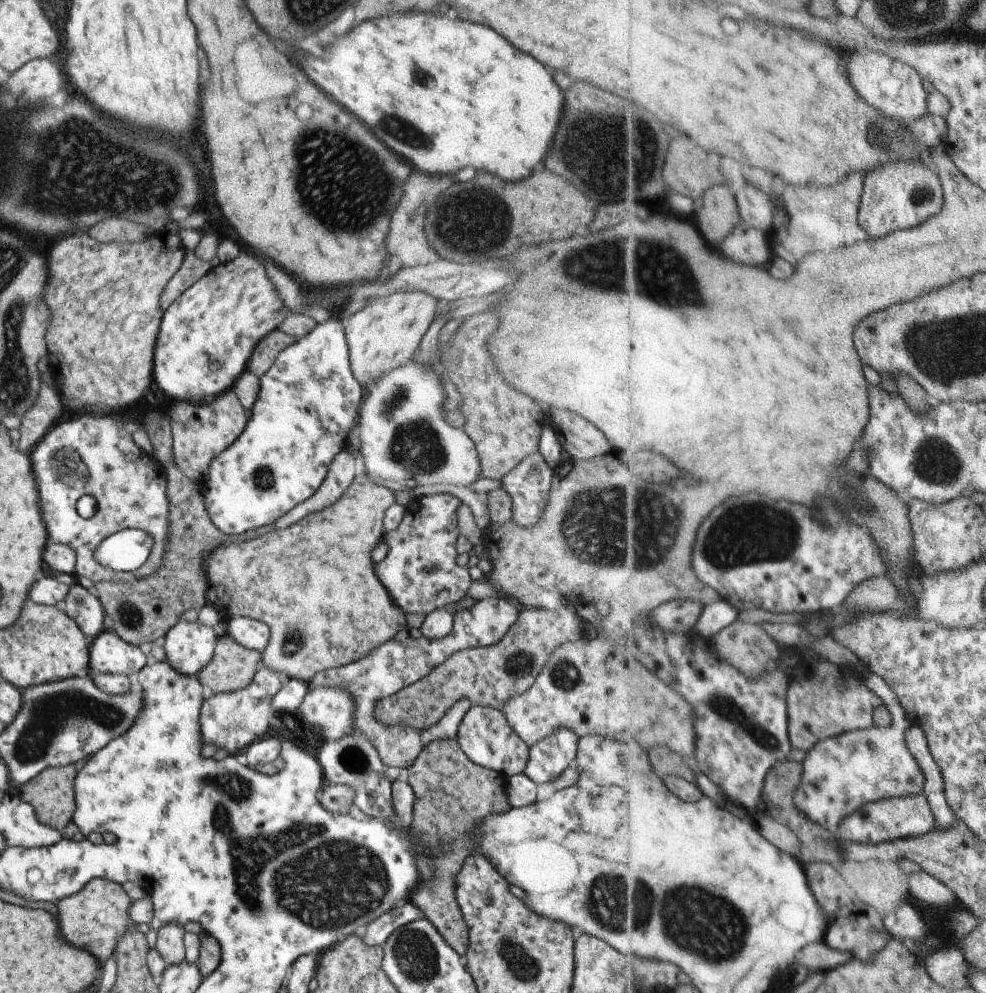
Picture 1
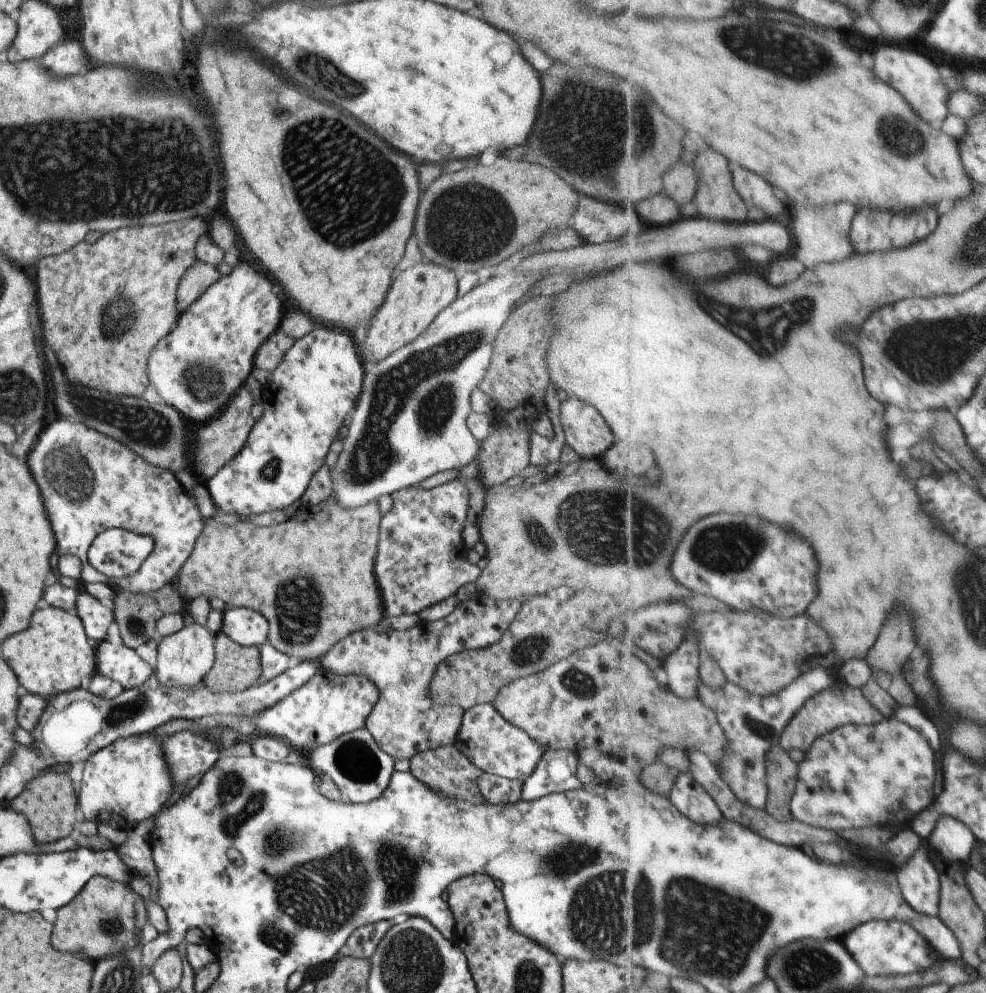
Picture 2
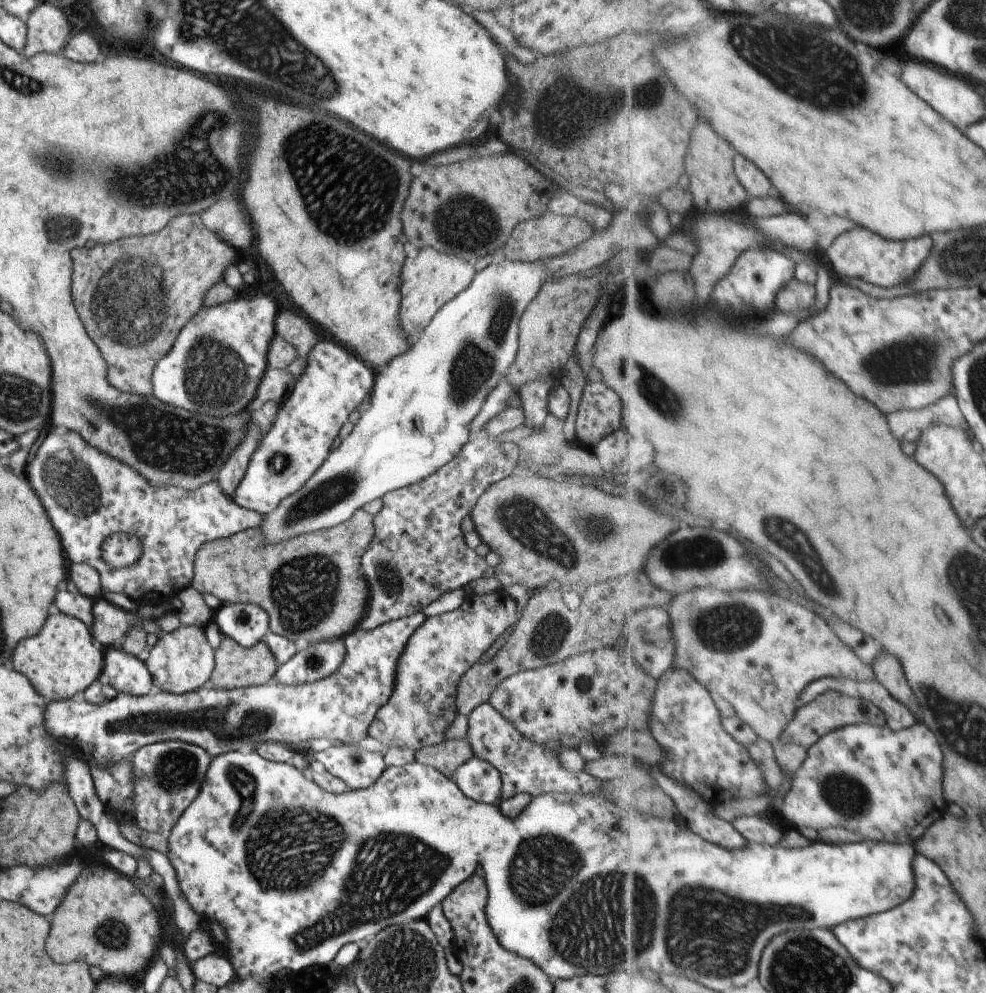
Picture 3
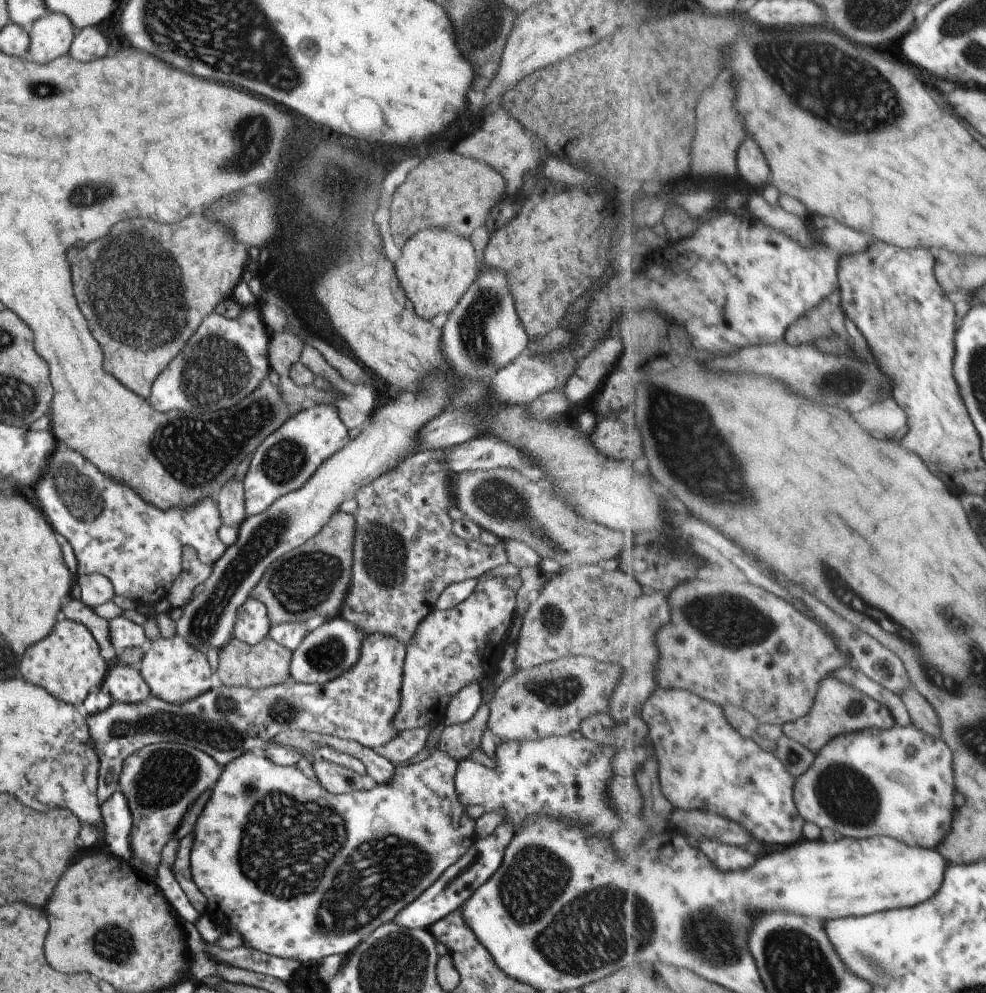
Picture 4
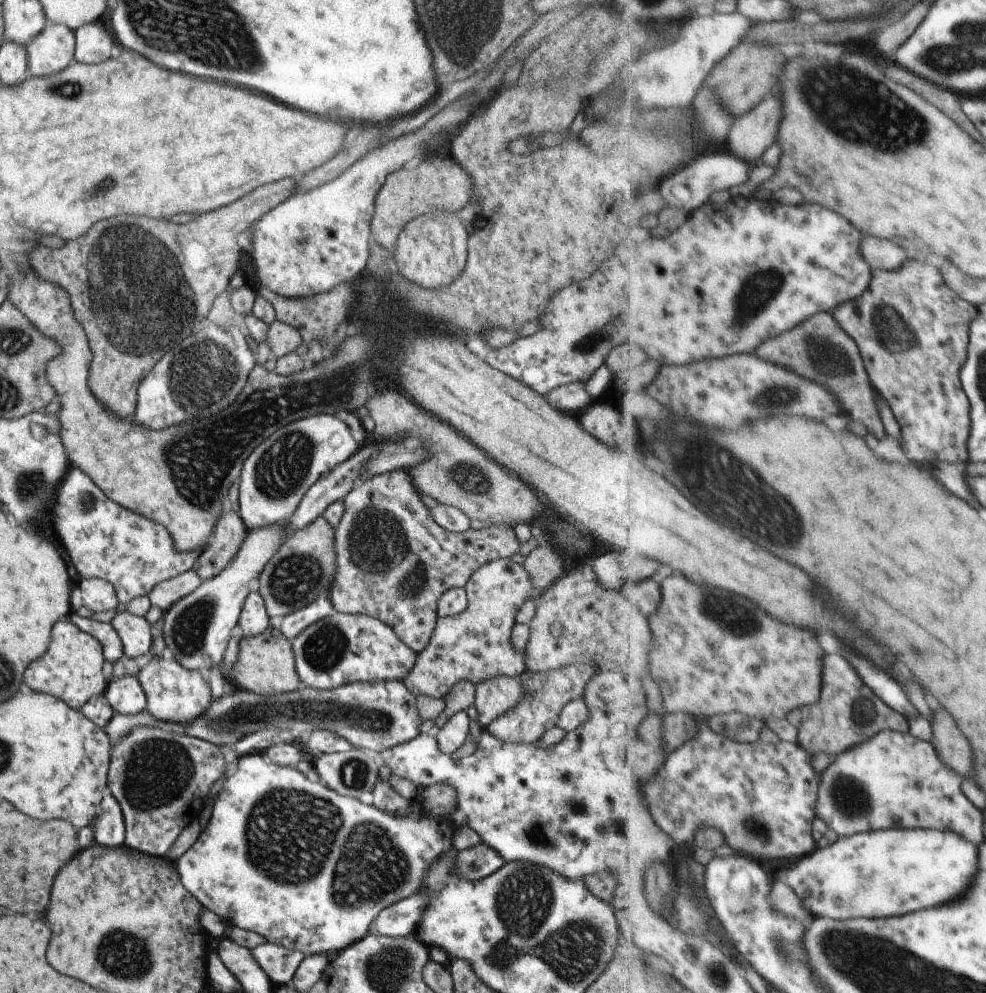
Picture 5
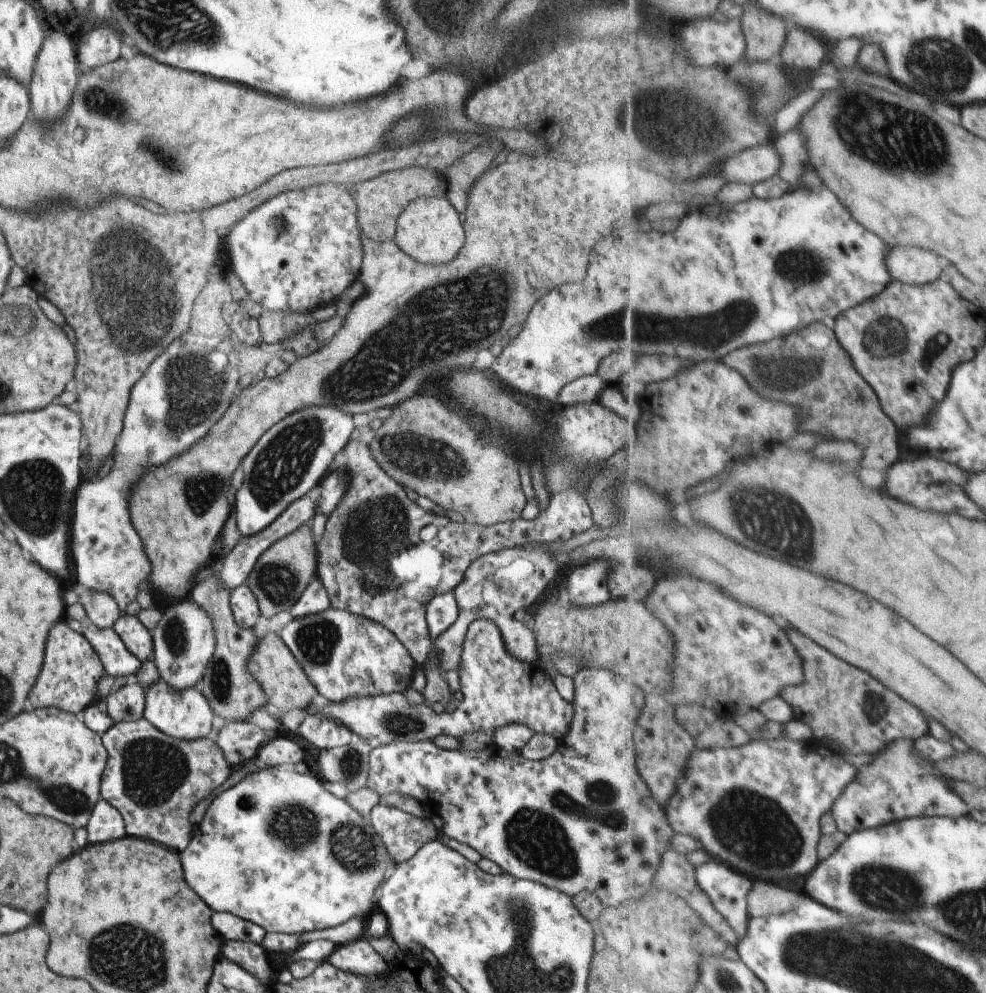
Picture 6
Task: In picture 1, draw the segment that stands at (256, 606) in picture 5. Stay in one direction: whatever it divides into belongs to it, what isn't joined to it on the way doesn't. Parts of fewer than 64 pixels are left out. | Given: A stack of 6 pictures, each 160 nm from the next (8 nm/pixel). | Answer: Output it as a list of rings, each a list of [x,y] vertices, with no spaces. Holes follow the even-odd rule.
[[[225,616],[226,634],[248,649],[261,652],[270,634],[263,621],[251,617]]]

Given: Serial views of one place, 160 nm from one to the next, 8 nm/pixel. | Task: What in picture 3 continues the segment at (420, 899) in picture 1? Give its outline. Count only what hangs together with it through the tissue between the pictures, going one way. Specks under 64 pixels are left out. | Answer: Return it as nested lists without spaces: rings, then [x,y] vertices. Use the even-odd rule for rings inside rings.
[[[467,738],[459,740],[444,739],[439,744],[433,744],[415,751],[415,761],[418,764],[429,766],[449,776],[455,768],[467,762],[472,756],[471,746]]]

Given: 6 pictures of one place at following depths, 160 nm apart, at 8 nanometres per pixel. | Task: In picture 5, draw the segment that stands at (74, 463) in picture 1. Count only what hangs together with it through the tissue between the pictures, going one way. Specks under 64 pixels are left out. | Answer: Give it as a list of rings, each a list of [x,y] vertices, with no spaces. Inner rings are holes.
[[[71,466],[57,486],[51,512],[53,530],[50,533],[65,546],[80,579],[99,578],[109,582],[117,601],[124,605],[132,599],[147,596],[159,582],[189,571],[205,549],[204,545],[178,552],[163,526],[111,502],[93,482],[84,479],[79,468]]]

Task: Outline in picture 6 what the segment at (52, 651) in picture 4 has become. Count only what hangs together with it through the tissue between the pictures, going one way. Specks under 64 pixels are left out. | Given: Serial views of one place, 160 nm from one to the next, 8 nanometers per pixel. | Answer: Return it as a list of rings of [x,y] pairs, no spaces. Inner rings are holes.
[[[66,619],[55,622],[49,628],[45,642],[44,657],[40,673],[29,691],[29,704],[33,708],[53,707],[59,710],[77,714],[97,698],[96,684],[103,676],[103,670],[98,654],[87,642],[81,632],[73,631]]]

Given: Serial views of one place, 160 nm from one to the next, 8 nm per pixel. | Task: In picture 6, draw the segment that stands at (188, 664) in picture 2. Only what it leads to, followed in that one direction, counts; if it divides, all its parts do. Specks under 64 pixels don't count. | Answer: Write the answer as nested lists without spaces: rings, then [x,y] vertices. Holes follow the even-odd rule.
[[[157,679],[144,691],[142,717],[162,733],[173,738],[188,741],[189,739],[207,736],[209,730],[211,730],[212,715],[209,703],[205,700],[204,694],[200,691],[198,685],[177,690],[163,679]]]

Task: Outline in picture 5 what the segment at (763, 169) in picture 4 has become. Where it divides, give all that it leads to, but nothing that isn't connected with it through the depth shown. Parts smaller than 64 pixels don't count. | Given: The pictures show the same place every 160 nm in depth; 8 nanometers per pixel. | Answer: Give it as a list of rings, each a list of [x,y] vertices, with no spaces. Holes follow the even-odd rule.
[[[771,98],[747,112],[739,122],[735,122],[735,130],[731,128],[731,152],[745,162],[755,162],[761,158],[777,140],[781,114],[783,112],[777,98]]]

